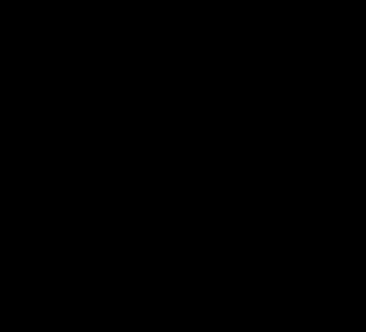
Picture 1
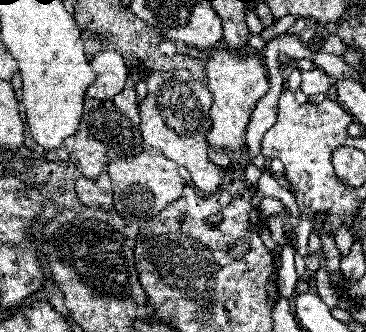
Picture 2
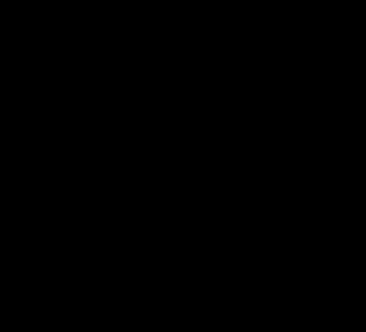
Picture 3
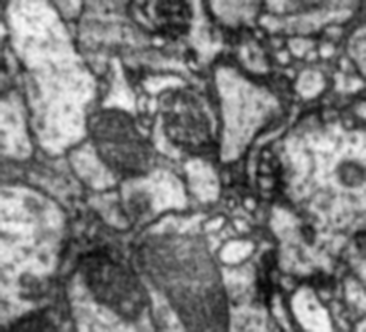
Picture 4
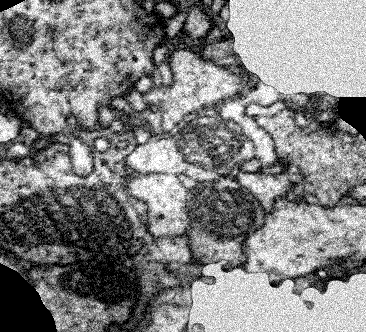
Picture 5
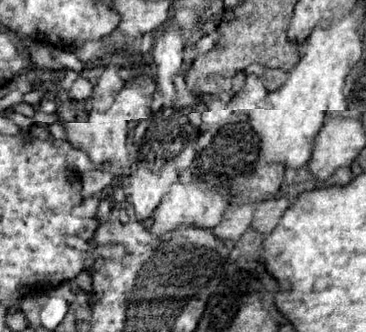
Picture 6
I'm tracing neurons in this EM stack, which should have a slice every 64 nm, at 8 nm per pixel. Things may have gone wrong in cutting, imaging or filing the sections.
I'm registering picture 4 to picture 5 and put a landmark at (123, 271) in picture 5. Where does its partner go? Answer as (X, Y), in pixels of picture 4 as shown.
(119, 268)

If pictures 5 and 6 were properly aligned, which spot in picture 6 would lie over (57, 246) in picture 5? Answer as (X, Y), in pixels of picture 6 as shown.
(182, 314)

